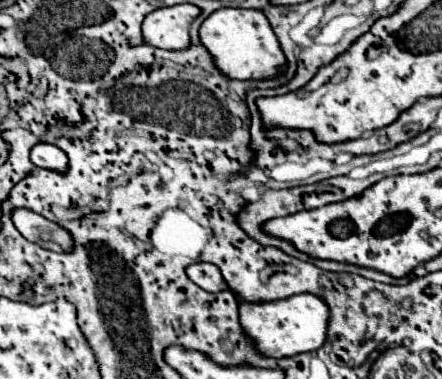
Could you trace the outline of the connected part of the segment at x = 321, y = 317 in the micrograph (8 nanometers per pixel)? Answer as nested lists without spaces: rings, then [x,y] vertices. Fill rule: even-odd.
[[[297,294],[277,302],[240,302],[239,318],[245,336],[253,340],[253,346],[259,354],[285,358],[301,352],[313,352],[323,346],[329,308],[321,298],[313,294]]]

